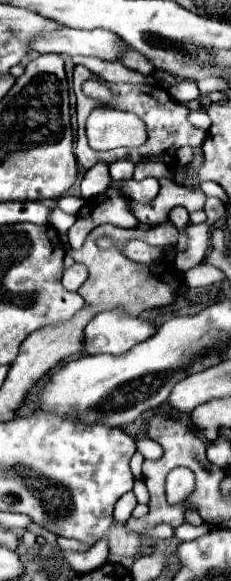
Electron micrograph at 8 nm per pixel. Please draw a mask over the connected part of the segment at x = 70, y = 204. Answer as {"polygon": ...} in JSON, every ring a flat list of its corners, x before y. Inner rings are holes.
{"polygon":[[62,197,60,201,58,201,58,207,62,209,62,211,66,211,66,213,72,213,72,215,76,215,78,211,80,211,80,207,84,205,84,199,80,199,80,197]]}

